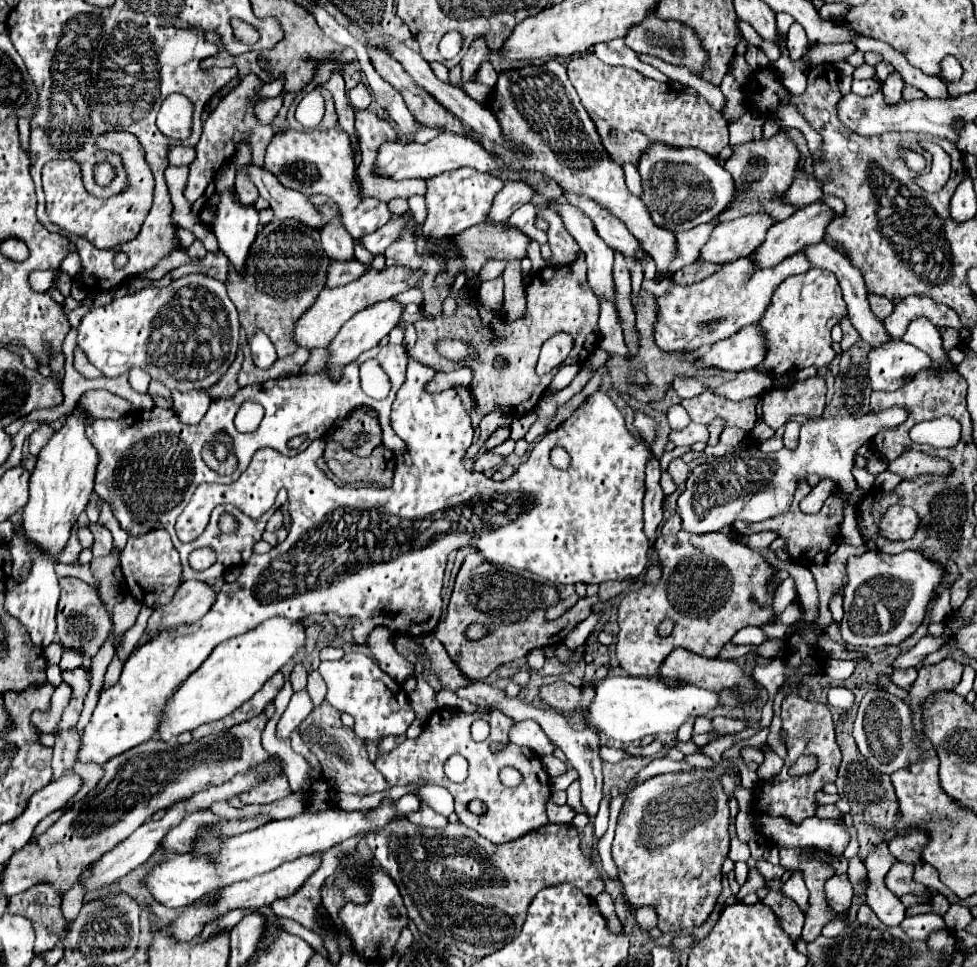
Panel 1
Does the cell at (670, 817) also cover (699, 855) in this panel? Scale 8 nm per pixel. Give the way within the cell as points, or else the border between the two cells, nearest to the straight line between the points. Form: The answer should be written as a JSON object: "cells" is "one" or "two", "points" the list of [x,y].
{"cells":"one","points":[[680,844]]}

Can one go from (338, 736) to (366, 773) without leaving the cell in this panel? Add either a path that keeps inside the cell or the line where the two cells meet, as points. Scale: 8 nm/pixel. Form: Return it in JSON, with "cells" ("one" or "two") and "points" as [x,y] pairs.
{"cells":"one","points":[[348,756]]}

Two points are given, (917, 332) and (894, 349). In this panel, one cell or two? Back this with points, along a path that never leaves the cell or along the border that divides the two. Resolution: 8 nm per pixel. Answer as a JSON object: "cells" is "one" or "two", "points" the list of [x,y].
{"cells":"two","points":[[902,338],[906,343],[910,343],[910,345],[924,351],[930,359],[939,364],[940,370]]}

